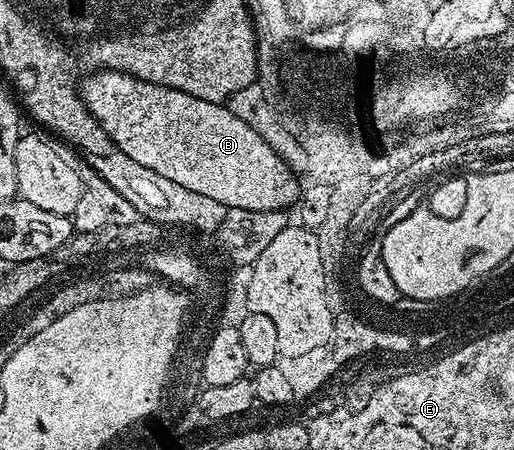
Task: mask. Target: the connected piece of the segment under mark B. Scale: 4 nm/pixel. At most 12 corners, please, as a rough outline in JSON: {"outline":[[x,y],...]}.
{"outline":[[121,70],[83,82],[129,160],[227,208],[287,210],[292,167],[226,105]]}

